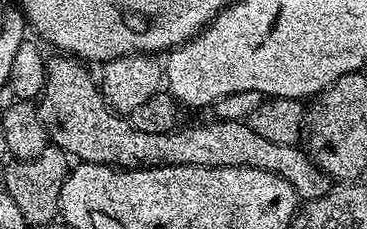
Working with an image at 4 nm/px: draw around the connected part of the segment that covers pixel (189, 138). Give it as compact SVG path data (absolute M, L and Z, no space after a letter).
M73 56L54 57L58 58L51 57L46 63L46 83L42 89L42 97L37 99L36 105L40 112L40 120L44 120L47 139L71 159L127 170L136 170L143 166L251 166L288 180L288 184L292 184L292 188L298 193L299 199L306 202L324 196L332 188L330 175L325 174L315 164L314 159L301 145L272 144L272 140L264 140L264 136L252 132L252 128L245 121L211 120L212 122L202 122L199 126L184 126L171 130L169 134L140 132L140 128L130 123L129 117L111 108L101 92L95 75L94 78L90 75L91 67L85 61Z

